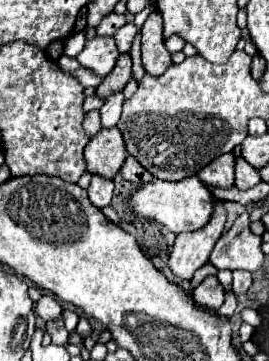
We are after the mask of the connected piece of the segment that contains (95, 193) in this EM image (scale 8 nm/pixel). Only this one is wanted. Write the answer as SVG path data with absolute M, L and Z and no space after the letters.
M92 174L90 186L88 186L88 196L90 196L90 202L94 206L98 206L98 208L108 206L110 198L112 198L112 190L114 190L112 180L108 180L104 176L98 176L98 174Z

